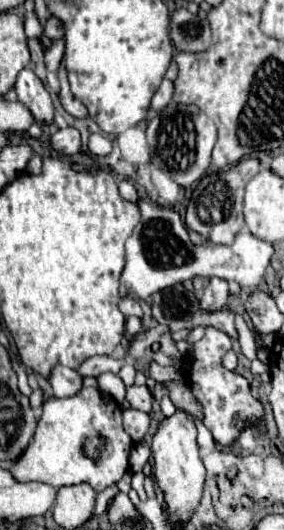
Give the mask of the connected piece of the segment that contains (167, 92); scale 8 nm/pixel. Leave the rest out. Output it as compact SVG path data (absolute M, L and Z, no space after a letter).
M163 78L159 90L155 92L155 96L153 96L153 100L151 100L151 108L153 108L153 110L165 108L165 106L171 102L171 98L173 98L173 90L175 90L175 88L173 88L173 82L167 80L167 78Z

